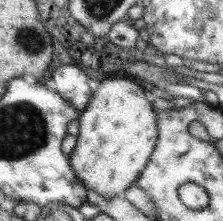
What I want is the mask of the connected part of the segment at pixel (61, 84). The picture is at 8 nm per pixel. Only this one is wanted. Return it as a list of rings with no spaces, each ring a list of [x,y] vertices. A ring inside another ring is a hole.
[[[60,66],[54,70],[54,76],[51,79],[56,83],[55,92],[68,101],[76,111],[82,112],[88,107],[93,96],[88,84],[90,76],[86,76],[80,68]]]

